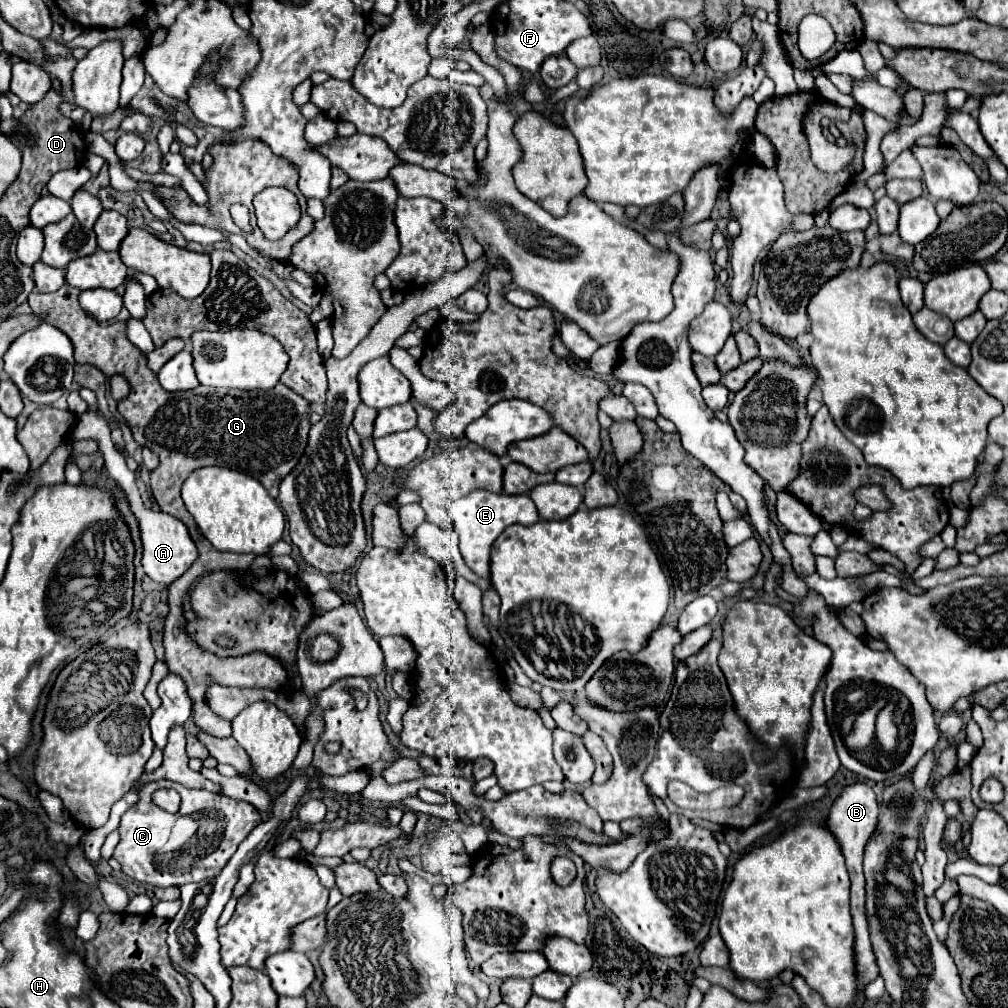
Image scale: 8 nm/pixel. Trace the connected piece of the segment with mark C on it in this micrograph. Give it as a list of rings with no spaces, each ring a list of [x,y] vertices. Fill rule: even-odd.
[[[157,780],[145,784],[139,792],[137,804],[131,806],[121,816],[119,824],[121,840],[113,852],[113,858],[121,864],[123,872],[129,878],[151,886],[169,888],[169,886],[183,886],[189,882],[201,882],[217,876],[225,868],[229,858],[235,854],[237,846],[259,824],[261,824],[261,814],[249,802],[233,800],[225,794],[211,794],[207,790],[189,790],[171,780]],[[149,788],[175,788],[181,794],[179,816],[193,816],[193,820],[199,824],[195,836],[191,836],[183,846],[175,850],[167,848],[171,822],[167,818],[167,812],[149,804]]]

